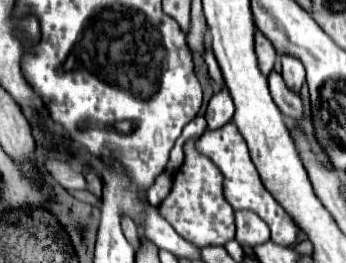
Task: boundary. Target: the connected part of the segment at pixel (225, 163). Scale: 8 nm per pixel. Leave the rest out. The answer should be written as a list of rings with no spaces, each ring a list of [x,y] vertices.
[[[229,122],[227,126],[219,128],[219,130],[211,130],[207,134],[201,136],[201,140],[197,142],[197,148],[209,156],[217,168],[223,172],[225,182],[223,182],[223,190],[225,190],[225,198],[227,202],[235,208],[235,210],[251,210],[255,212],[259,218],[263,218],[263,222],[267,222],[269,230],[271,230],[271,240],[279,246],[295,246],[297,244],[297,236],[299,236],[299,228],[295,224],[295,220],[287,214],[287,210],[273,198],[273,194],[263,186],[261,176],[249,156],[247,150],[247,142],[245,138],[239,134],[239,128],[235,126],[235,122]]]

